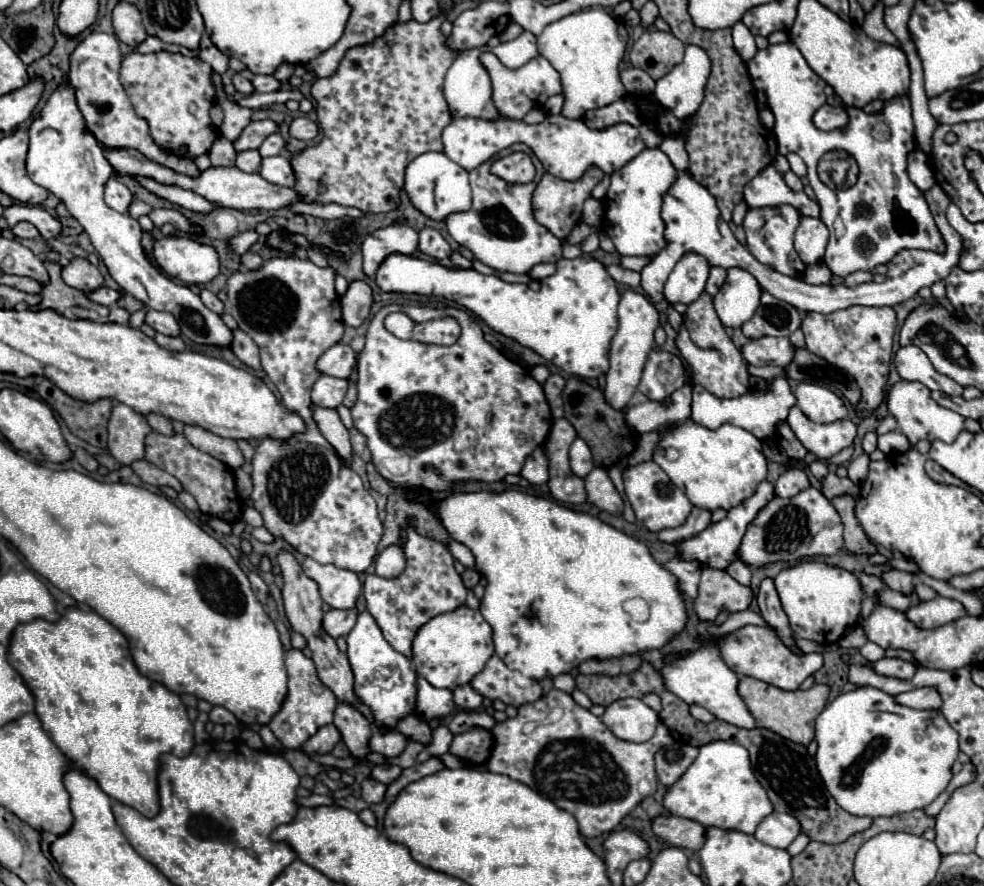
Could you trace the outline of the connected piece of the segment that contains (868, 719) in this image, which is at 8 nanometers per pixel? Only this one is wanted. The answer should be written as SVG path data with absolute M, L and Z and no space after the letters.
M873 686L855 688L851 692L839 694L833 702L829 702L815 720L815 740L819 744L819 748L817 748L815 754L817 770L819 770L819 774L821 774L827 790L831 792L831 796L849 814L871 816L871 818L877 818L877 816L895 816L895 814L901 814L901 812L913 812L913 810L921 810L921 808L929 806L941 792L945 792L947 784L951 782L951 778L953 778L951 766L953 766L953 762L957 760L957 754L959 754L959 734L951 728L951 724L945 720L945 716L943 716L941 710L913 710L913 708L907 708L907 706L895 702L895 698L891 694L887 694L887 692L879 690L879 688L873 688Z

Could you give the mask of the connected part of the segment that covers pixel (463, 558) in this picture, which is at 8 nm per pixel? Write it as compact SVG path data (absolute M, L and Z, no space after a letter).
M449 540L449 542L447 542L447 550L449 550L451 556L453 556L455 560L459 560L465 568L473 568L475 558L473 558L473 554L471 554L471 550L469 550L467 546L463 546L463 544L455 542L455 540Z

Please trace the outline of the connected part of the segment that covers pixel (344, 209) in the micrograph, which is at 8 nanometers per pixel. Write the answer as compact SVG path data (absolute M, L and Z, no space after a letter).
M295 202L291 206L291 210L295 214L303 214L303 216L315 216L315 218L321 218L321 220L337 220L337 218L345 218L345 216L351 216L351 218L361 218L365 216L365 212L361 212L359 208L349 208L349 206L341 206L341 204L319 204L319 202Z

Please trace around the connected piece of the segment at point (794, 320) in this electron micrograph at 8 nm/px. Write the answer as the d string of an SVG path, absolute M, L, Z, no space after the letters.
M763 292L761 306L755 316L743 324L743 334L747 338L761 336L789 336L801 326L801 314L791 304Z

